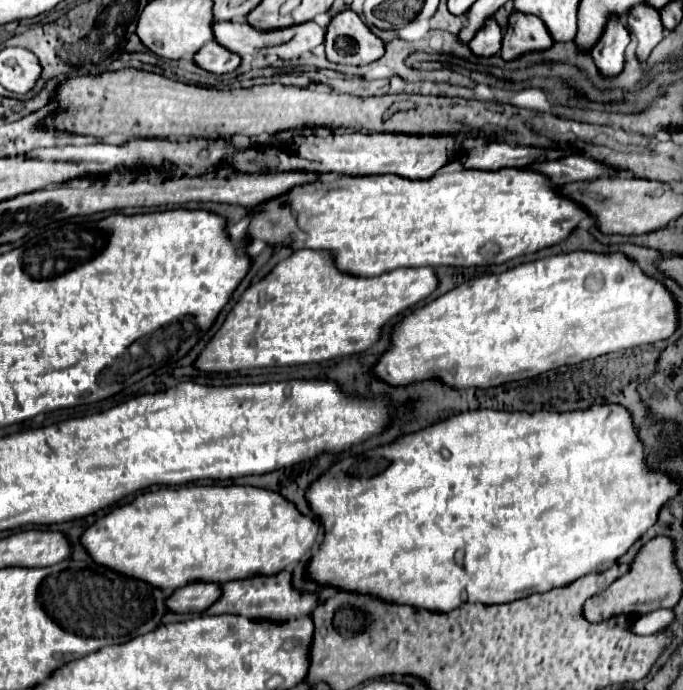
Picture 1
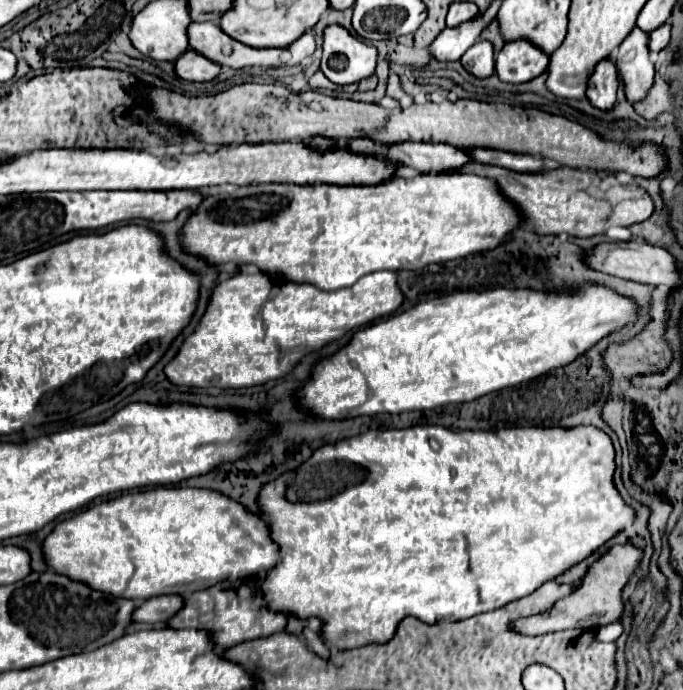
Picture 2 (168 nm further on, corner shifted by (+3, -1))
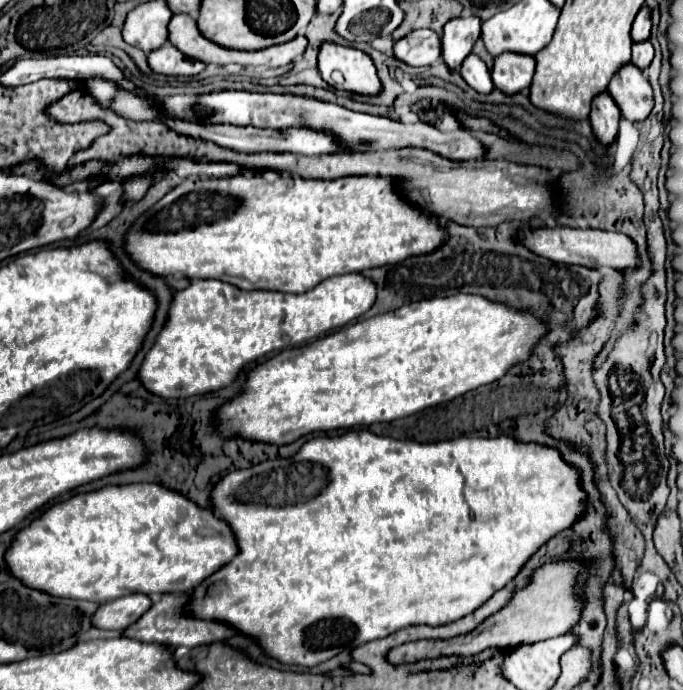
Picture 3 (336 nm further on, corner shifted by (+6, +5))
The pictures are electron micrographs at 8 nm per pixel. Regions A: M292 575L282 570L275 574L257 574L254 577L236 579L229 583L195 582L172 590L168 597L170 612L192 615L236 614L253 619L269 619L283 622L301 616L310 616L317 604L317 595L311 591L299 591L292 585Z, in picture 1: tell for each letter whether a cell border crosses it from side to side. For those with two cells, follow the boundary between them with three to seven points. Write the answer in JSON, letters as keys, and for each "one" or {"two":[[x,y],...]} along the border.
{"A":{"two":[[222,584],[220,597],[204,613]]}}

